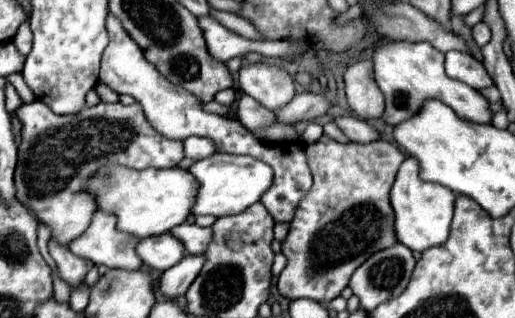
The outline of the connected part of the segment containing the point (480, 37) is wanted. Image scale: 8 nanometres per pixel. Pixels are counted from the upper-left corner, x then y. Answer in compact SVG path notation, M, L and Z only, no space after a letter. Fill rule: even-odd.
M486 22L476 24L476 26L472 28L472 38L474 38L476 44L482 48L482 46L488 44L488 40L490 40L490 26L488 26Z

